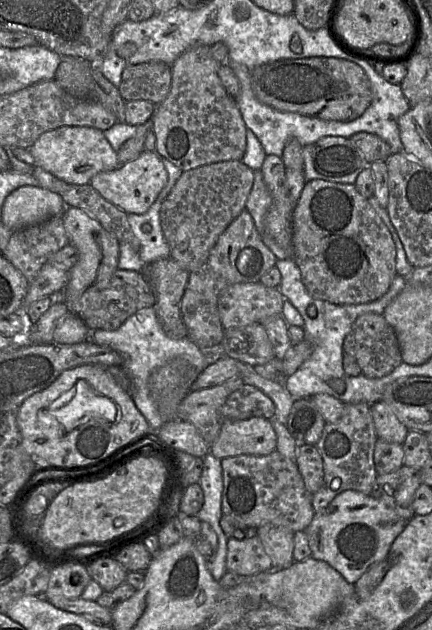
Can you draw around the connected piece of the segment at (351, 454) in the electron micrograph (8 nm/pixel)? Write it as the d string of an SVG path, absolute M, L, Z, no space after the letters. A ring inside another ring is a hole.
M366 403L347 404L343 415L334 423L327 423L316 448L324 466L324 483L312 495L315 514L329 506L332 500L346 490L355 490L371 495L378 476L374 465L374 448L378 439L371 413Z

